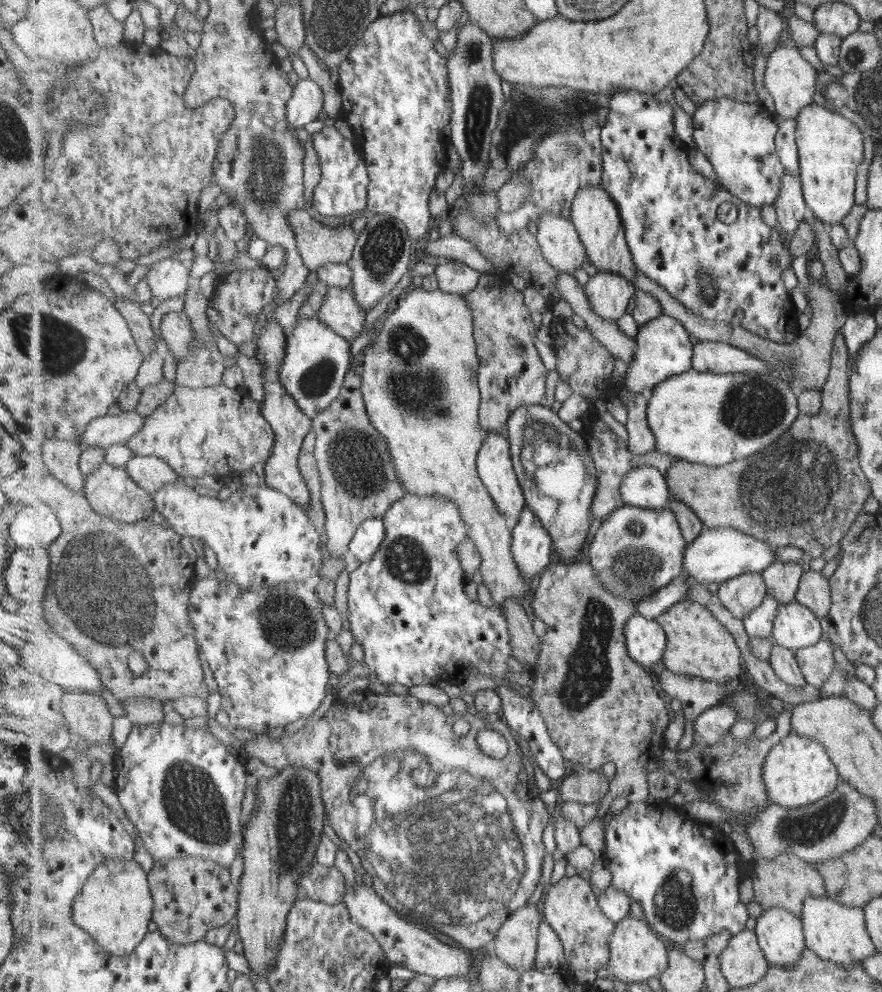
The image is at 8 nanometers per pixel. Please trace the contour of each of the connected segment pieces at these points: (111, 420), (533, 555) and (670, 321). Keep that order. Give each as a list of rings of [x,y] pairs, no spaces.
[[[123,412],[118,416],[103,416],[92,421],[81,436],[89,446],[100,445],[106,449],[111,445],[128,443],[145,425],[146,418],[136,412]]]
[[[527,504],[521,513],[521,519],[512,527],[512,549],[521,574],[538,578],[551,562],[554,546],[551,533],[543,527],[539,515]]]
[[[663,315],[647,325],[641,326],[638,336],[638,351],[635,360],[628,366],[625,380],[620,386],[627,387],[633,393],[649,394],[659,383],[672,376],[687,372],[693,368],[694,346],[690,332],[677,318]]]

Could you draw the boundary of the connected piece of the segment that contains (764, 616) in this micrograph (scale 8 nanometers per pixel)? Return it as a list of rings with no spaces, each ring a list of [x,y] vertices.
[[[768,592],[761,606],[743,620],[748,636],[771,638],[780,605],[782,604],[779,604],[779,599],[773,593]]]

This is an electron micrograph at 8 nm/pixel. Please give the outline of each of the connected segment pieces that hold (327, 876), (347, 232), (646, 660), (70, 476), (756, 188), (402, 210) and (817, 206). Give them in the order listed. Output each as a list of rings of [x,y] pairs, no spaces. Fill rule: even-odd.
[[[316,859],[313,868],[300,881],[301,897],[330,905],[341,904],[346,898],[347,879],[339,867],[327,867]]]
[[[302,208],[301,210],[293,210],[287,219],[295,231],[299,252],[311,271],[331,265],[331,262],[348,263],[350,261],[356,249],[359,235],[351,226],[335,226],[329,222],[317,222],[315,218],[311,218],[311,214],[307,210]]]
[[[635,614],[627,621],[626,639],[631,658],[646,668],[664,662],[667,633],[658,620]]]
[[[41,439],[39,449],[45,454],[50,472],[71,490],[84,492],[86,478],[79,470],[82,448],[77,441],[63,439]]]
[[[730,97],[711,99],[702,105],[697,105],[692,115],[694,127],[693,136],[696,147],[711,160],[717,172],[717,182],[730,191],[733,197],[743,199],[753,207],[774,206],[781,194],[781,182],[785,176],[786,167],[778,154],[776,137],[780,128],[780,119],[770,114],[764,106],[758,103],[741,103]]]
[[[411,10],[399,11],[390,15],[378,17],[375,22],[371,22],[367,27],[367,30],[363,33],[363,38],[361,38],[361,40],[351,48],[351,52],[347,55],[347,58],[337,66],[340,81],[338,91],[342,98],[341,117],[350,127],[353,127],[353,130],[357,132],[357,136],[361,136],[361,140],[363,140],[363,155],[366,160],[371,180],[369,183],[368,209],[379,215],[386,214],[401,219],[401,221],[407,225],[411,238],[419,244],[419,252],[421,255],[431,254],[431,256],[446,256],[448,258],[459,260],[467,263],[468,266],[475,268],[482,275],[499,274],[503,272],[503,268],[493,265],[492,262],[489,262],[489,260],[487,260],[487,258],[477,250],[477,246],[475,246],[473,242],[469,242],[466,238],[455,234],[455,232],[438,238],[436,241],[433,241],[432,239],[429,240],[428,238],[429,232],[431,232],[431,226],[435,223],[435,220],[431,216],[431,212],[429,212],[429,196],[431,196],[431,190],[436,188],[436,182],[439,178],[440,172],[443,171],[445,164],[447,164],[447,154],[445,154],[445,144],[443,144],[443,140],[445,140],[445,136],[443,136],[443,128],[447,128],[447,126],[450,126],[451,124],[451,116],[453,116],[453,101],[452,92],[449,92],[450,76],[448,75],[448,60],[445,56],[441,56],[441,54],[437,52],[437,48],[435,48],[435,40],[427,38],[425,32],[423,32],[424,29],[423,22],[419,21],[415,12]]]
[[[811,103],[801,109],[797,117],[797,144],[800,156],[800,180],[801,190],[805,198],[805,206],[817,219],[825,224],[841,224],[841,220],[851,212],[855,204],[855,182],[859,166],[865,160],[865,137],[864,132],[849,118],[839,113],[834,113],[823,105]]]

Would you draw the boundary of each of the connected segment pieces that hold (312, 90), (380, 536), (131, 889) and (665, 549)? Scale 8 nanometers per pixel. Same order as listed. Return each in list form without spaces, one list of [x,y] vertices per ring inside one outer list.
[[[311,78],[300,79],[293,88],[294,94],[290,102],[287,102],[287,121],[292,132],[295,132],[295,128],[319,120],[319,112],[323,110],[325,102],[325,92]]]
[[[371,517],[359,526],[350,544],[351,552],[359,563],[370,562],[382,548],[387,536],[387,527],[382,517]]]
[[[135,858],[103,861],[89,875],[86,886],[73,903],[75,924],[83,927],[107,952],[119,957],[132,953],[144,941],[153,915],[154,896],[148,872]]]
[[[627,505],[611,512],[601,523],[588,556],[611,593],[631,597],[635,604],[639,604],[682,574],[688,546],[680,522],[670,508],[647,509]]]

